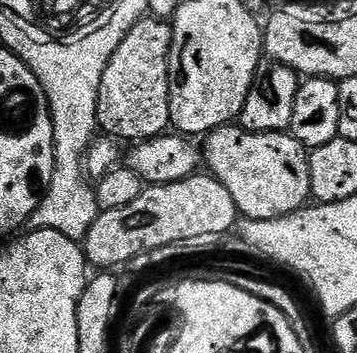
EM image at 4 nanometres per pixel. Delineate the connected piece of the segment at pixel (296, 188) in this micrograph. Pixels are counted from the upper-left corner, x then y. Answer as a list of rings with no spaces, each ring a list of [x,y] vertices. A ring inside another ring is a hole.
[[[231,123],[205,134],[204,141],[205,168],[221,185],[228,187],[245,220],[275,221],[303,208],[311,200],[310,154],[289,132],[253,133],[241,124]]]

